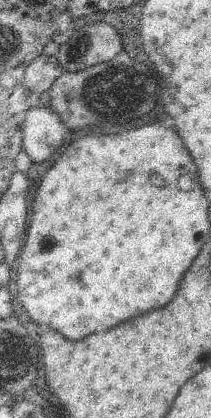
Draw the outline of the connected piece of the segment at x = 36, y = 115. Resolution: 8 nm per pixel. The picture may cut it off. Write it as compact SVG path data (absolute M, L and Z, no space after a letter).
M51 107L25 108L22 149L32 163L55 159L69 139L69 131L60 115Z

